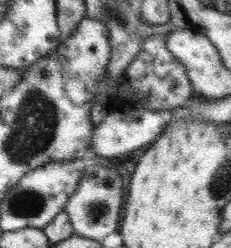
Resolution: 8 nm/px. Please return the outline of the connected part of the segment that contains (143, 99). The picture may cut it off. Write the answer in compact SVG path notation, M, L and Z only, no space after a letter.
M160 34L147 37L143 41L140 53L125 69L129 79L129 91L122 93L132 106L149 110L173 110L184 106L195 98L186 68L169 52L165 44L166 35Z

